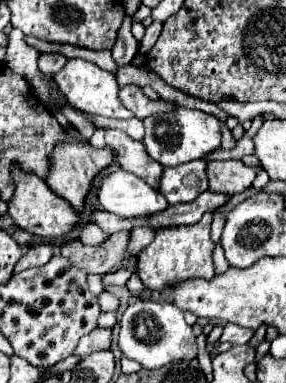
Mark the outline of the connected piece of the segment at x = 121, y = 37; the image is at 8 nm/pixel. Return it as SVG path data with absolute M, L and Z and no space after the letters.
M126 16L126 20L120 28L120 34L118 34L118 42L112 48L112 56L114 56L118 66L128 66L132 62L132 58L136 56L136 52L138 52L138 42L134 40L134 36L130 32L130 26L132 26L132 22Z

